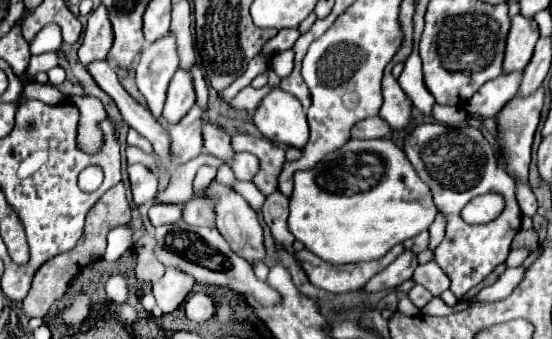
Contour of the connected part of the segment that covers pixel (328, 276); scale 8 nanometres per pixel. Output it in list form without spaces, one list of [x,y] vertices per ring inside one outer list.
[[[403,246],[391,248],[381,260],[373,262],[359,262],[359,264],[329,264],[311,254],[309,250],[299,250],[295,252],[295,260],[301,264],[305,270],[309,282],[317,288],[323,288],[333,294],[343,294],[343,292],[355,292],[359,290],[371,276],[381,272],[397,254],[401,254]]]

